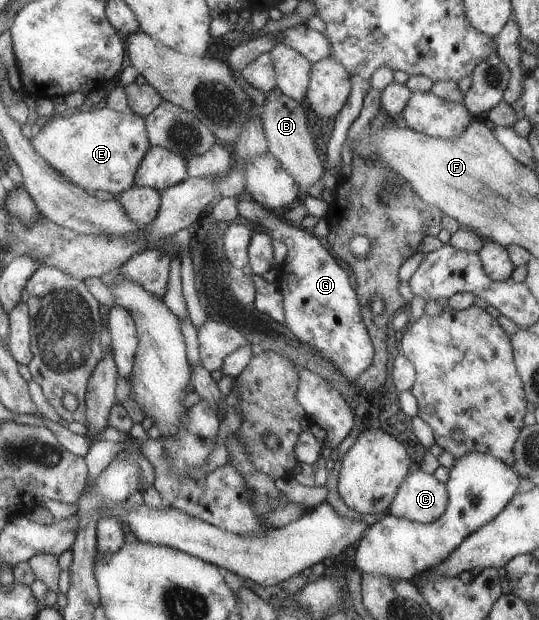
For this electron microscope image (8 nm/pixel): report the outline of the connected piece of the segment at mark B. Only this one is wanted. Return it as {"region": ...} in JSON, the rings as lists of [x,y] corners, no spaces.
{"region":[[[279,87],[265,93],[266,99],[260,107],[259,117],[262,120],[264,131],[268,140],[268,152],[271,153],[282,166],[286,168],[299,186],[310,190],[311,186],[320,178],[325,178],[327,170],[319,160],[315,144],[307,128],[307,116],[300,102],[290,99],[283,94]]]}

